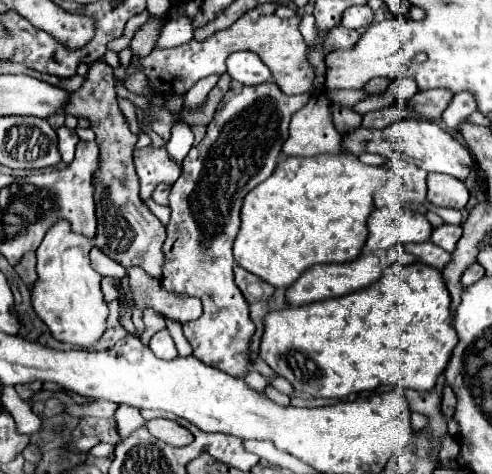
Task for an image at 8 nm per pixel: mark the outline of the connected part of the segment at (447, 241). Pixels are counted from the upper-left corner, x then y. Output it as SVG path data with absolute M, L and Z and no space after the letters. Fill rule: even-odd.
M444 223L444 225L440 225L432 231L430 241L440 245L444 251L452 253L456 249L456 243L460 241L460 237L462 237L462 227L460 225L446 225Z

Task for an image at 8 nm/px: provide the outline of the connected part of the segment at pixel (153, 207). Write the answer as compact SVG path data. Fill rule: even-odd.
M152 199L144 201L146 207L160 219L160 223L162 225L166 225L168 223L168 219L170 219L170 209L168 207L158 207L158 203L154 203Z

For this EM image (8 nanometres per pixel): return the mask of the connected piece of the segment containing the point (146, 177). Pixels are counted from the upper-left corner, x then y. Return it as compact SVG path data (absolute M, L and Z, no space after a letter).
M144 147L134 155L136 173L140 177L140 191L142 199L150 199L154 187L158 183L174 183L178 173L182 173L182 165L174 163L166 149L150 149Z

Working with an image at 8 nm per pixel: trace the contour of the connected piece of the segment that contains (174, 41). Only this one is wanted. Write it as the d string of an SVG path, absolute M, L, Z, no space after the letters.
M176 15L168 21L168 25L162 29L162 35L158 39L158 45L180 45L194 37L194 25L186 15Z

